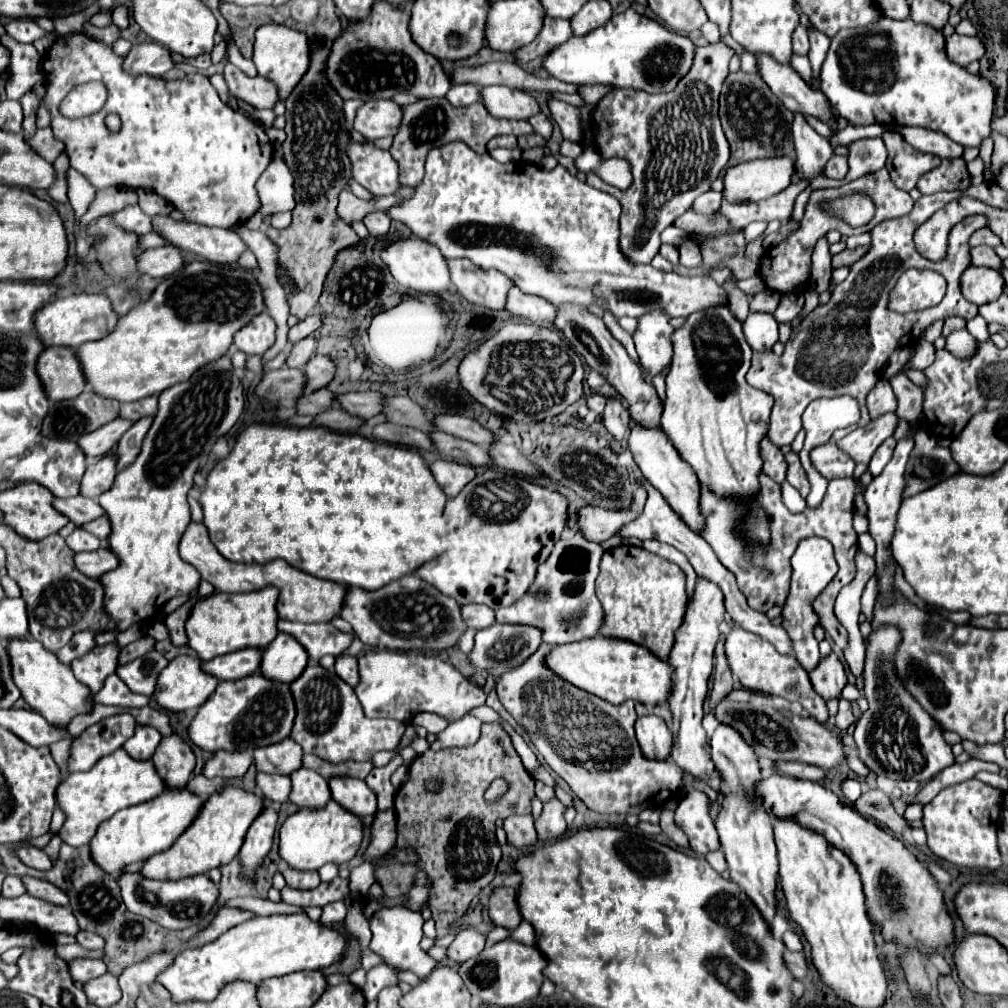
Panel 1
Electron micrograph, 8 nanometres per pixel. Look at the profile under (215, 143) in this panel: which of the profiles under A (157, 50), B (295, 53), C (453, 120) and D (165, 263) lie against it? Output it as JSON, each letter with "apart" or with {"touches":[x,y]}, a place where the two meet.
{"A":{"touches":[139,74]},"B":"apart","C":"apart","D":"apart"}

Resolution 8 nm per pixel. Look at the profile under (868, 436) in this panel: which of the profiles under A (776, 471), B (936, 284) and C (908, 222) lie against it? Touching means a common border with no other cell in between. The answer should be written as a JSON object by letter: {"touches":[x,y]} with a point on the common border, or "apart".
{"A":"apart","B":"apart","C":{"touches":[864,425]}}

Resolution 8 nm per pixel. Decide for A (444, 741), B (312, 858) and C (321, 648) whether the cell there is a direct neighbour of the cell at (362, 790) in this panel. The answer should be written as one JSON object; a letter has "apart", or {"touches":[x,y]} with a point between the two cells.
{"A":"apart","B":{"touches":[346,810]},"C":"apart"}

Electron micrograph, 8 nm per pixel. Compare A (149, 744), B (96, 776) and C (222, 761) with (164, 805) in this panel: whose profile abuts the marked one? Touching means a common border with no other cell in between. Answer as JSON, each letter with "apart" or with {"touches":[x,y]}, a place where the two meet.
{"A":"apart","B":{"touches":[122,809]},"C":"apart"}

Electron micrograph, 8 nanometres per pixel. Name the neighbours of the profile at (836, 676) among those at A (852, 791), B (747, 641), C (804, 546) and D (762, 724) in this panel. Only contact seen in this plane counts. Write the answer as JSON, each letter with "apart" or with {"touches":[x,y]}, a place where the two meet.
{"A":"apart","B":{"touches":[815,690]},"C":{"touches":[817,666]},"D":"apart"}

